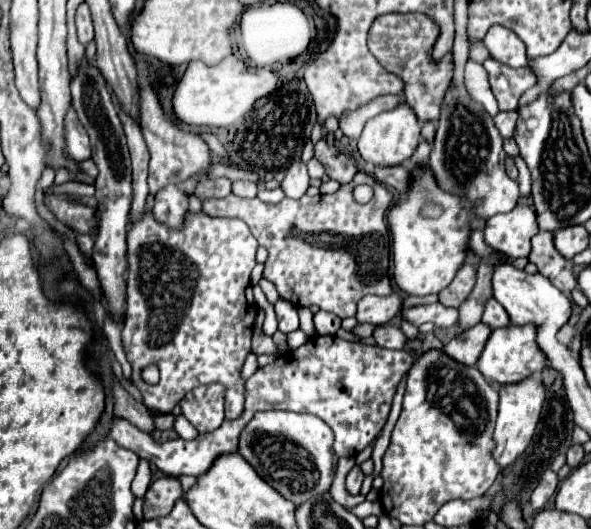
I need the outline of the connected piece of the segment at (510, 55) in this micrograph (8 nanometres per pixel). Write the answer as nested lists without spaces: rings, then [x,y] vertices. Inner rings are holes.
[[[493,26],[487,32],[483,44],[491,52],[491,58],[495,58],[497,62],[503,62],[511,68],[527,66],[525,44],[517,34],[513,34],[513,30],[507,30],[503,26]]]

